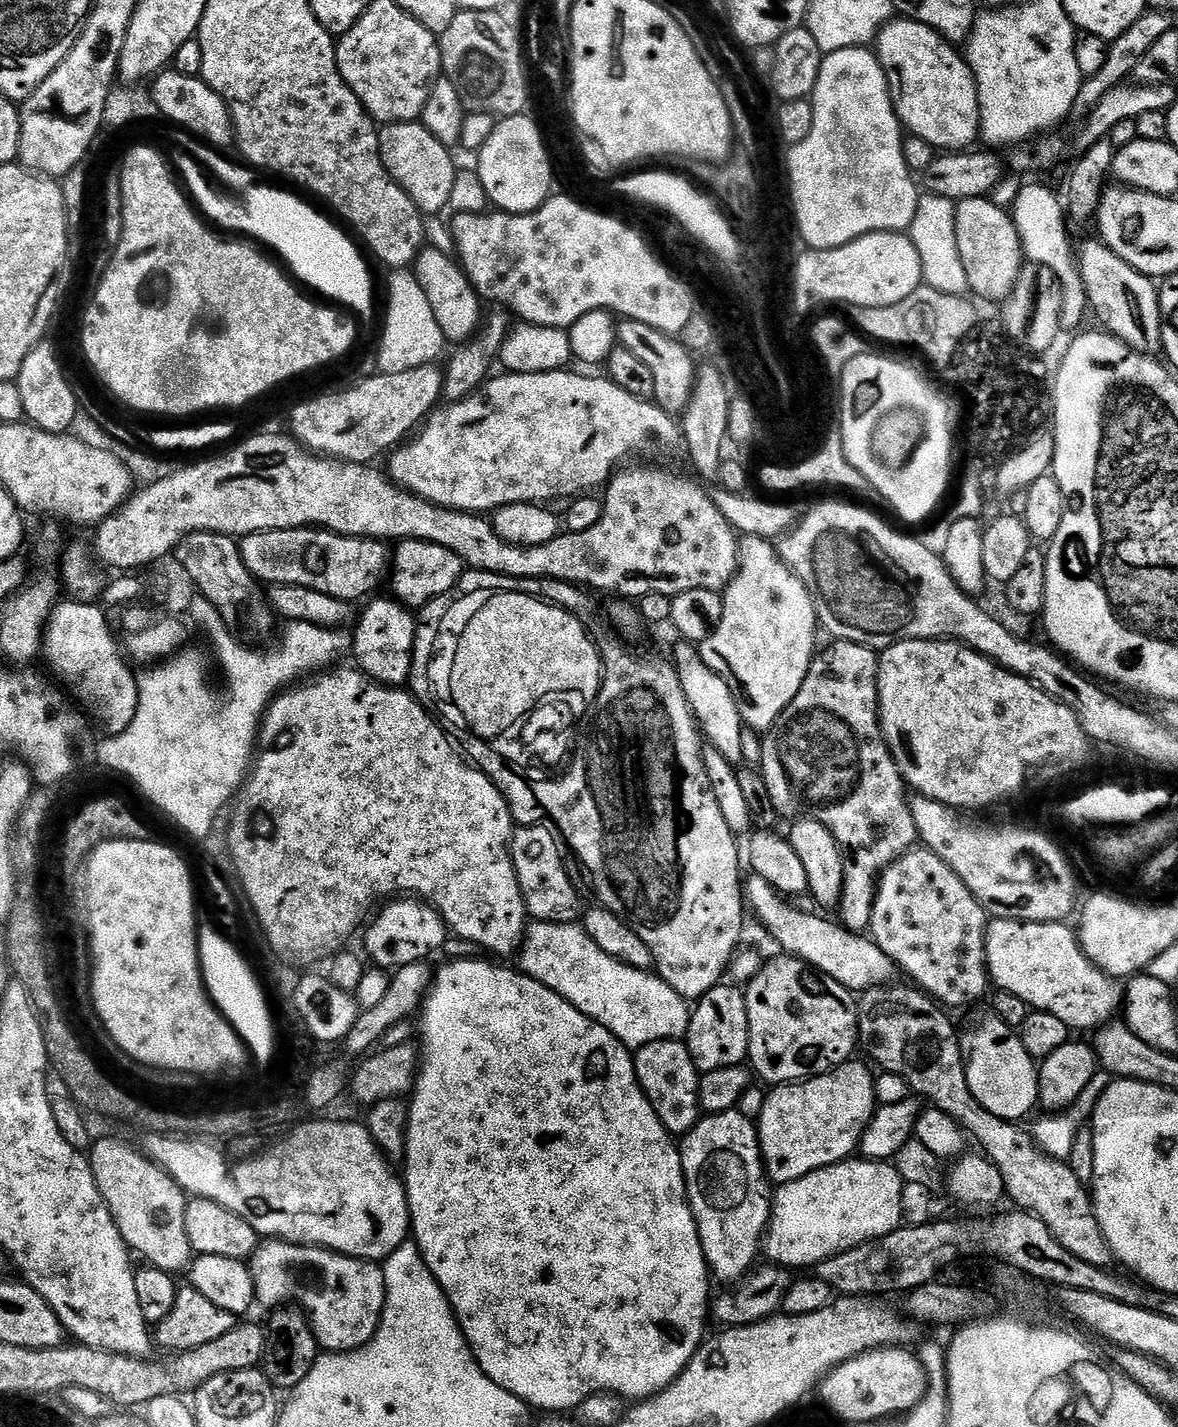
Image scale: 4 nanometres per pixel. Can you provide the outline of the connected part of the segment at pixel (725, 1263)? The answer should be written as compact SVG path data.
M739 1110L720 1112L716 1116L705 1115L696 1121L690 1131L683 1133L679 1141L680 1169L684 1175L684 1190L688 1209L696 1224L696 1233L700 1235L700 1245L704 1251L704 1260L711 1275L720 1280L739 1282L753 1271L757 1263L756 1255L762 1252L762 1241L766 1235L766 1225L770 1219L769 1197L752 1192L752 1180L748 1171L752 1163L760 1160L760 1141L758 1128L749 1117Z

